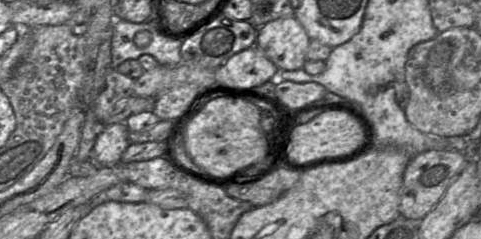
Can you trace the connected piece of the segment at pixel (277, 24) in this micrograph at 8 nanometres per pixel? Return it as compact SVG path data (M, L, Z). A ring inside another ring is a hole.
M281 17L267 22L257 30L255 45L278 69L303 68L310 37L296 19Z

